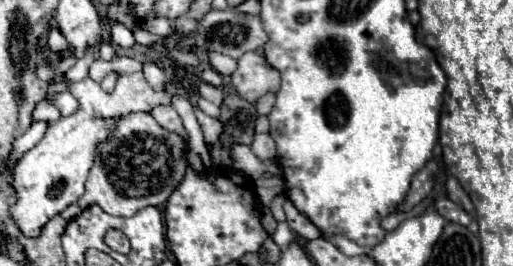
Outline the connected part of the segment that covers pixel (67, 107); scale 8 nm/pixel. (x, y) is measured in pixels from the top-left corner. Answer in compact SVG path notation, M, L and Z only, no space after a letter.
M60 92L60 94L54 98L54 104L56 104L58 110L62 112L62 116L70 116L70 114L78 108L78 102L76 102L76 98L74 98L70 92Z

